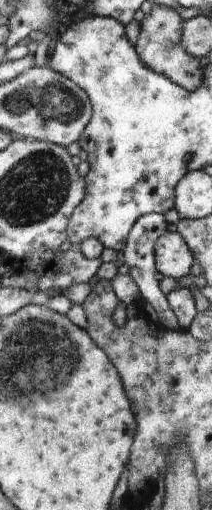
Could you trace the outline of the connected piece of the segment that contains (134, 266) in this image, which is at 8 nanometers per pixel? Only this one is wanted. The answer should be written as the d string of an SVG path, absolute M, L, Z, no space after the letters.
M148 213L147 215L141 216L131 230L131 237L127 239L127 249L124 249L124 263L128 265L130 277L140 290L140 299L143 302L148 302L154 308L154 311L158 314L159 322L164 325L165 329L170 331L179 330L178 321L176 315L173 313L168 299L159 288L159 282L156 280L156 267L155 267L155 255L154 249L156 239L166 233L168 224L164 216L158 213Z

